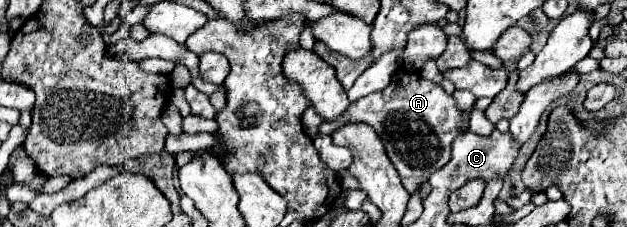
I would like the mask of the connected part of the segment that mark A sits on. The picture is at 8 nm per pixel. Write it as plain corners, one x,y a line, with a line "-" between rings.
399,69
393,79
393,83
389,83
383,91
377,91
377,93
371,93
359,101
353,101
347,111
341,115
341,119
335,119
335,121
323,122
319,129
321,134
331,135
333,131
341,129
343,125
349,125
349,123
367,123
375,129
375,133
379,135
379,139
383,141
385,145
385,151
391,159
391,163
395,165
395,169
399,171
401,177
429,177
433,171
441,169
445,163
449,163
451,159
451,145
453,145
453,139
461,133
461,131
467,131
469,127
469,117
465,111
461,111
457,107
457,101
447,95
439,85
431,83
431,81
425,81
417,71
405,71
405,69

